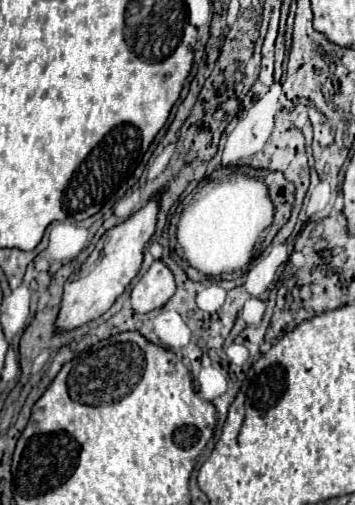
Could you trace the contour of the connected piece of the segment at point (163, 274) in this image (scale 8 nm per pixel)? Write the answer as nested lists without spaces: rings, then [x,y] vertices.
[[[153,261],[147,273],[135,283],[131,291],[131,307],[135,313],[149,313],[161,309],[175,293],[175,279],[169,267]]]

